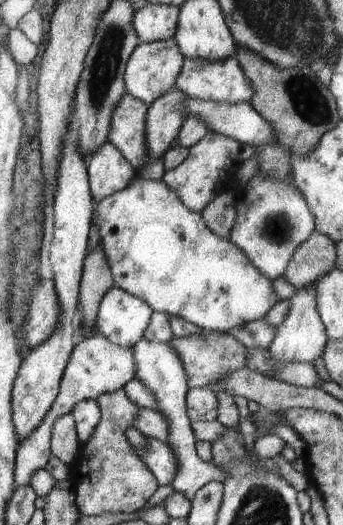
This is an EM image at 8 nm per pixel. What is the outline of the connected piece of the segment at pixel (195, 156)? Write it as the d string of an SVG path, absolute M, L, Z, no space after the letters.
M209 131L197 144L189 148L188 157L178 167L166 171L161 182L192 213L201 215L213 200L230 189L229 182L240 166L255 154L251 147L236 140Z

